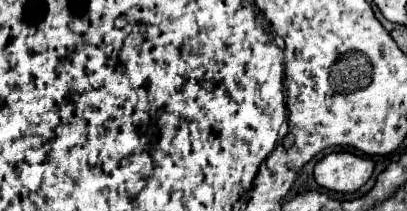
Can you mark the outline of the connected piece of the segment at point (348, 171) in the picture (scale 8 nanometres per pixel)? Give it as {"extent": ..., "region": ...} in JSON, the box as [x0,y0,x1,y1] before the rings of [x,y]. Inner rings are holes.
{"extent":[314,153,374,193],"region":[[[330,153],[322,157],[314,167],[314,181],[338,193],[358,191],[372,175],[374,161],[354,153]]]}

